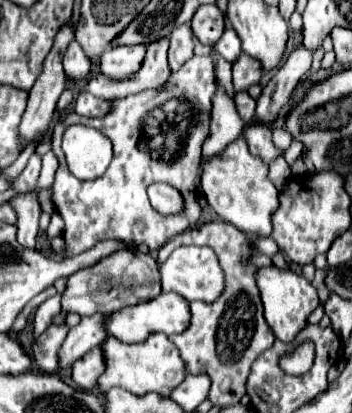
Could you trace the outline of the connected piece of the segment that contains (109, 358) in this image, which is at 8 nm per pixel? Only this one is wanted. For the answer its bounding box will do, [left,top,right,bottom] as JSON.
[97,333,185,397]

